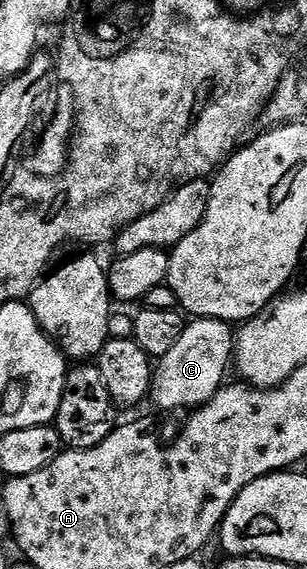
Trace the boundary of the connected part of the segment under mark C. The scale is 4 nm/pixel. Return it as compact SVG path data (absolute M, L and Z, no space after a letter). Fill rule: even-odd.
M198 317L185 326L175 347L156 362L151 401L161 409L192 411L205 405L226 384L229 360L235 357L235 329L228 321Z

